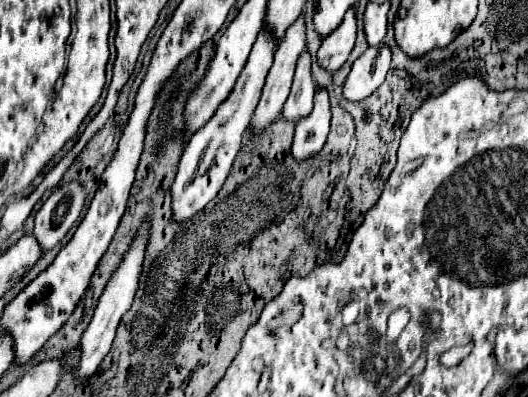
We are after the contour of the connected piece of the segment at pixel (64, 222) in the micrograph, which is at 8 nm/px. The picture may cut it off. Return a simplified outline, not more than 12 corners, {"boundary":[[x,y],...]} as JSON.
{"boundary":[[76,182],[42,204],[34,238],[42,254],[76,224],[84,192]]}

